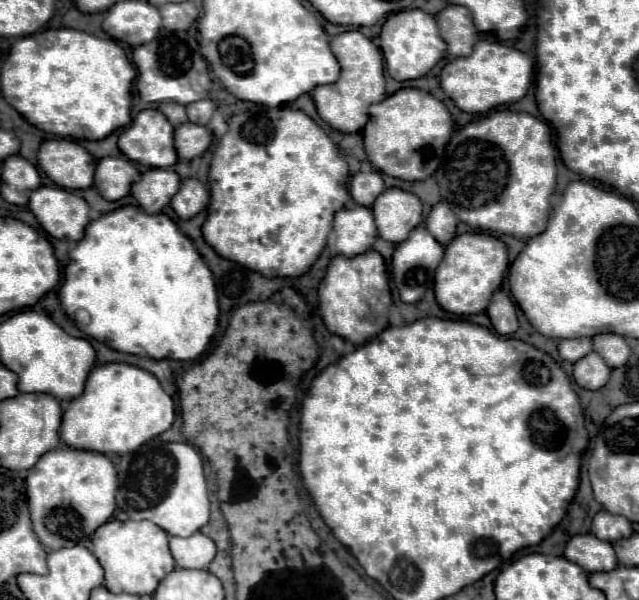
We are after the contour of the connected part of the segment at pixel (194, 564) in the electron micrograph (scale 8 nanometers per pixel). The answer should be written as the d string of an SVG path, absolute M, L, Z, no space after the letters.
M193 533L191 537L171 537L171 555L181 569L207 569L215 557L215 543L203 533Z

